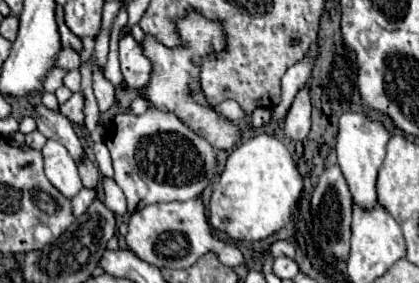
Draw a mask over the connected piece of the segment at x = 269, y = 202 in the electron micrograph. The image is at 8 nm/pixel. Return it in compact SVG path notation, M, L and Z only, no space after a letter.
M256 135L242 141L228 157L226 167L222 169L220 177L214 183L214 191L210 197L210 225L216 231L228 233L232 239L246 239L246 241L260 241L270 237L272 233L280 231L288 221L290 213L302 193L302 177L296 169L296 163L290 151L272 135Z

